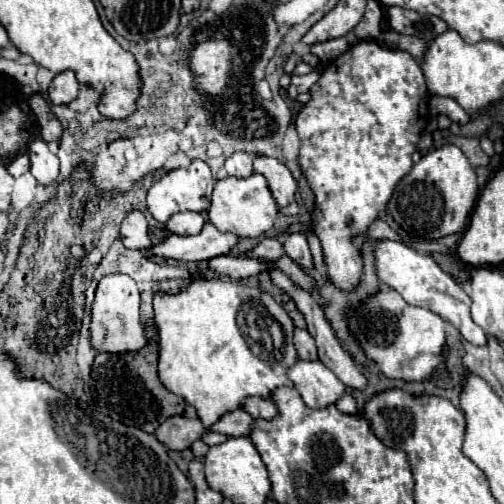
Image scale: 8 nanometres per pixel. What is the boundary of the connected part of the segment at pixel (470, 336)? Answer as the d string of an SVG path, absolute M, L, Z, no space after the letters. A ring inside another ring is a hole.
M389 239L375 241L373 247L375 247L375 273L381 283L395 289L407 303L427 307L433 313L437 313L439 317L443 317L445 321L449 321L453 327L459 329L459 333L463 335L465 341L469 341L473 345L487 345L487 335L471 319L469 295L461 291L461 287L453 281L451 275L441 271L441 267L433 261L433 257L419 255L417 251L409 249L407 245L399 243L399 241L389 241Z

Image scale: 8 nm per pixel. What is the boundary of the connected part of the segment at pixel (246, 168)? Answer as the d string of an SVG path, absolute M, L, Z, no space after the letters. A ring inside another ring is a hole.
M233 153L227 161L225 161L225 171L231 177L239 177L245 179L253 173L253 159L255 155L251 153Z

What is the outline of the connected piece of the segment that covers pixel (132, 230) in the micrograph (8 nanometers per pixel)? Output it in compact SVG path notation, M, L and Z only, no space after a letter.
M131 211L121 223L121 243L127 249L145 249L151 245L147 237L147 221L141 211Z

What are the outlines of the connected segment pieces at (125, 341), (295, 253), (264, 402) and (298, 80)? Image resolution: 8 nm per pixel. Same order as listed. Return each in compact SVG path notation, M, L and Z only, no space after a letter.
M107 275L99 281L91 319L91 343L97 351L127 353L145 347L143 325L139 321L139 303L139 289L129 275Z
M301 233L289 235L285 239L285 255L291 257L297 265L301 265L305 269L313 269L313 261L311 261L311 253L309 253L305 235L301 235Z
M247 397L247 401L243 403L243 411L251 413L253 419L273 419L277 409L275 405L269 401L269 399L263 399L263 397Z
M311 69L307 75L301 75L301 77L293 75L293 77L291 77L291 87L287 89L289 97L291 97L291 99L295 99L295 95L297 95L297 93L307 93L307 91L311 89L311 85L315 85L315 83L317 83L319 75L321 75L321 73L319 73L317 69Z

